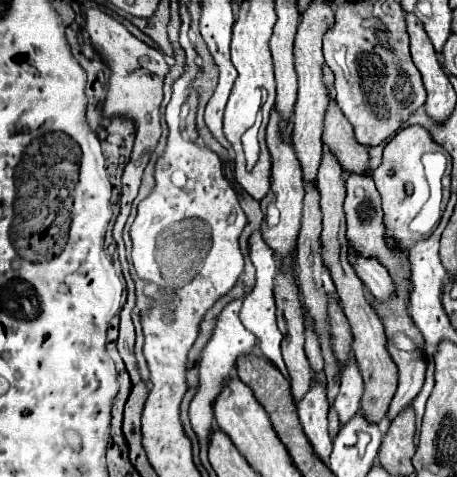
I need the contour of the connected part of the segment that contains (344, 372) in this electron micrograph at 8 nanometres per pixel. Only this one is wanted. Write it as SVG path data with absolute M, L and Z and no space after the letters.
M349 354L345 366L341 368L341 390L335 398L335 410L339 412L339 420L349 420L357 410L363 396L363 378L359 372L359 366L355 362L355 356Z

